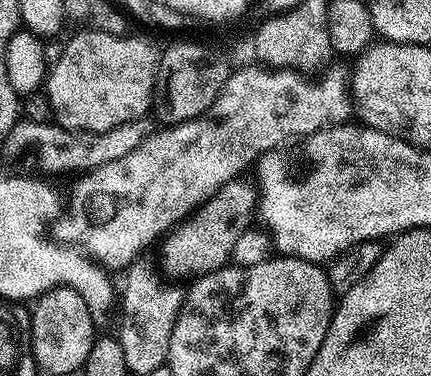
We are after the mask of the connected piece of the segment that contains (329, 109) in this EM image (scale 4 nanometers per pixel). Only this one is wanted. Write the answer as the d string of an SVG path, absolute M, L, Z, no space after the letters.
M256 67L230 71L224 90L218 94L205 115L184 120L181 124L165 126L169 128L162 132L161 129L154 131L153 135L145 139L143 146L131 150L131 154L88 171L84 175L85 180L76 186L73 202L70 206L68 203L64 218L60 221L60 235L66 241L75 242L76 247L103 268L124 270L144 253L141 251L152 240L160 241L210 196L214 196L224 184L238 179L244 173L241 172L244 168L252 169L268 152L276 152L282 146L300 141L324 128L346 123L354 115L351 80L341 68L330 67L321 74L326 76L310 78L296 70Z

